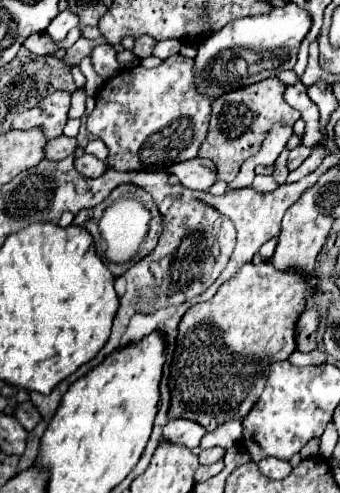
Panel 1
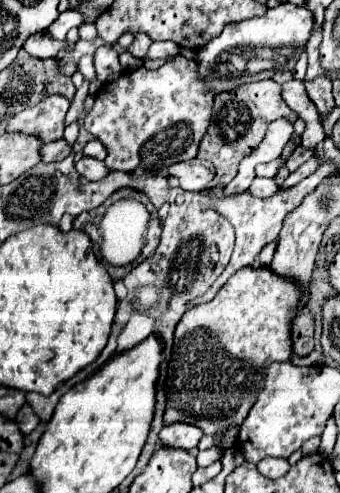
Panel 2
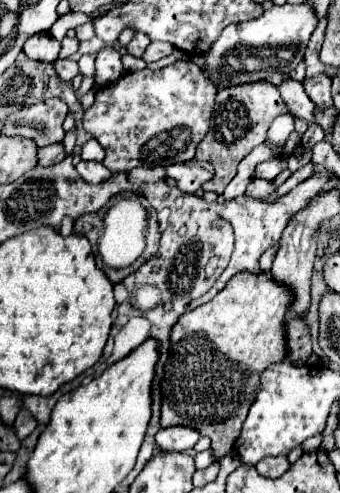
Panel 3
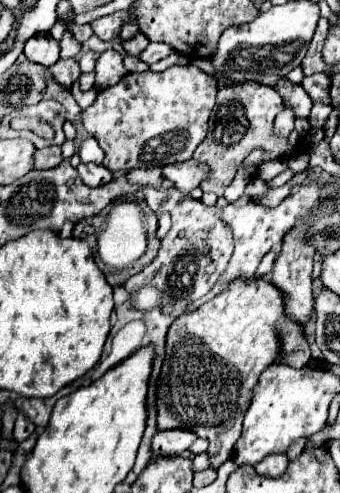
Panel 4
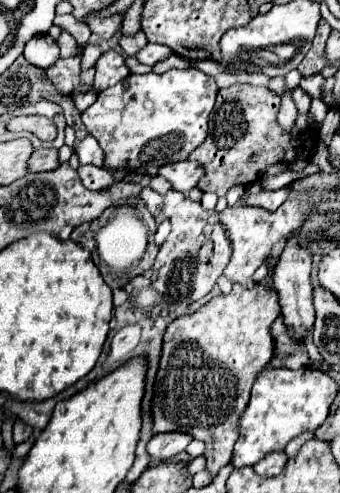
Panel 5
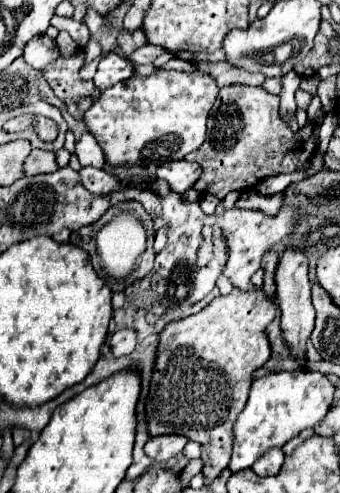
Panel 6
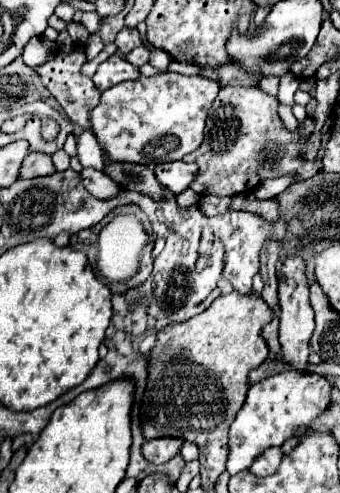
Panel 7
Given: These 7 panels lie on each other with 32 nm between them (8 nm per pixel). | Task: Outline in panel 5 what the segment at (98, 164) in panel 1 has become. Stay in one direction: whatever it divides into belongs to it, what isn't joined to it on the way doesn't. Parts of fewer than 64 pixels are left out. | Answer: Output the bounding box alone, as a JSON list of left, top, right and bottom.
[78,166,114,190]

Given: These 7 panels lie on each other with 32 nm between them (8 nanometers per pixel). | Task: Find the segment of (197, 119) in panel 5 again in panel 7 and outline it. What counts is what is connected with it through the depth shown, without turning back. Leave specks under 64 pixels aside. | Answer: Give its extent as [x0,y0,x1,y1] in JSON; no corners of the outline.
[90,72,220,166]

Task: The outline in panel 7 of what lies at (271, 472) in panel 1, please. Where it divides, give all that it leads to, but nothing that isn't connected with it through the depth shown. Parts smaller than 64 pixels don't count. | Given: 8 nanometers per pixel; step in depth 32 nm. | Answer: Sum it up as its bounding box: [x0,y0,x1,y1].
[250,448,282,476]

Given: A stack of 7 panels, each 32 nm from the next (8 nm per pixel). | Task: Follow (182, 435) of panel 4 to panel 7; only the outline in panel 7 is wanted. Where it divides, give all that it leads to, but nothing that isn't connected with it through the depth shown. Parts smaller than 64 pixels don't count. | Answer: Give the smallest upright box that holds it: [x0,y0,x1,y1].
[142,438,182,464]

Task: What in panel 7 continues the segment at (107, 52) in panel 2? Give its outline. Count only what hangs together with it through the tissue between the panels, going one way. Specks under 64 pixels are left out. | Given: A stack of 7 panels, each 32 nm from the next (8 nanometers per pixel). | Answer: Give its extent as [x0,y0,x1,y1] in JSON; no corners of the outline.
[94,54,140,92]

